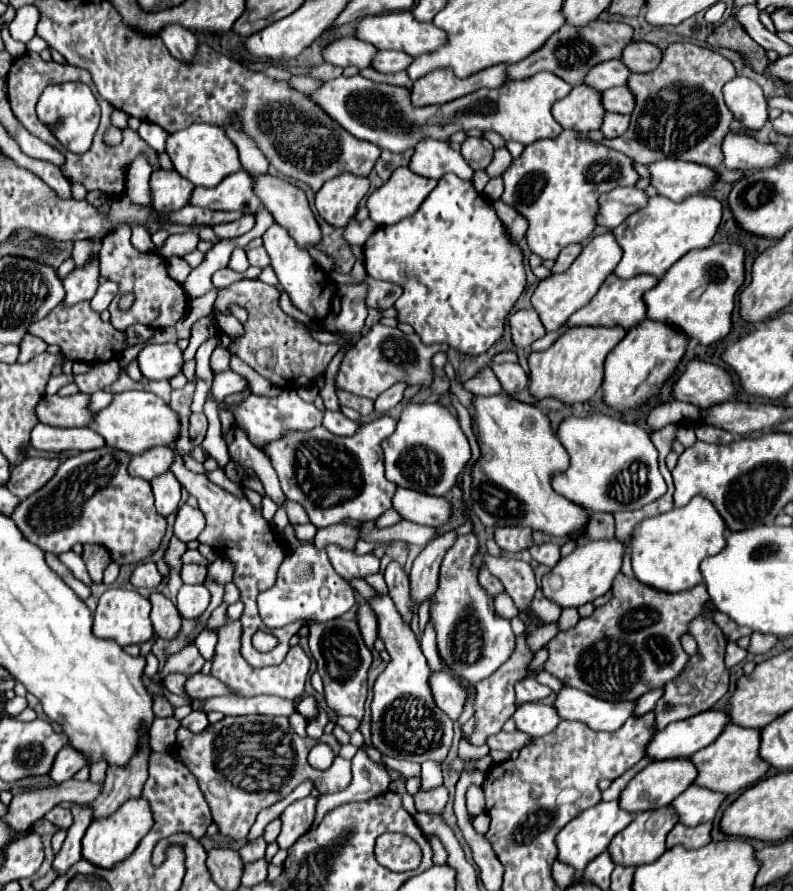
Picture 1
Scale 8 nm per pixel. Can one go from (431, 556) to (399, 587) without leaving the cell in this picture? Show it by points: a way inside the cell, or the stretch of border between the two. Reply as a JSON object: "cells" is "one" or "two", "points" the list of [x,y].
{"cells":"two","points":[[408,576],[410,588],[410,611],[413,613]]}

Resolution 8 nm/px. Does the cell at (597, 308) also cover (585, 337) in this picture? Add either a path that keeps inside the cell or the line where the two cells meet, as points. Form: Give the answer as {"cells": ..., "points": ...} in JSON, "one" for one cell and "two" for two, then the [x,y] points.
{"cells":"two","points":[[532,352],[548,350],[563,334],[568,333],[570,329],[577,329],[579,326],[604,326],[606,329],[620,328],[627,332]]}

